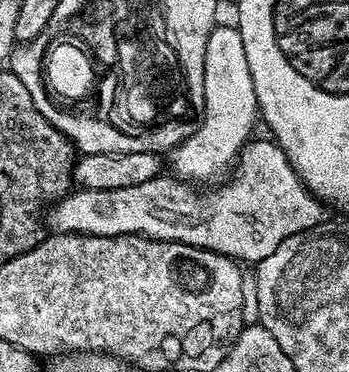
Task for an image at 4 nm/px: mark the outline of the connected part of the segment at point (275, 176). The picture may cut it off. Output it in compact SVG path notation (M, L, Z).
M266 139L248 140L239 152L233 171L222 183L212 187L215 188L212 192L198 192L195 189L198 187L171 174L157 175L138 186L121 186L121 190L72 190L54 201L51 224L55 228L52 229L56 233L76 232L79 236L148 236L150 240L176 240L189 246L208 248L210 252L219 252L222 256L230 256L232 260L247 266L257 266L269 258L269 254L273 254L273 250L277 250L285 238L301 234L301 230L309 230L323 223L329 216L323 201L304 186L297 170L293 170L285 150L281 150L274 139Z

